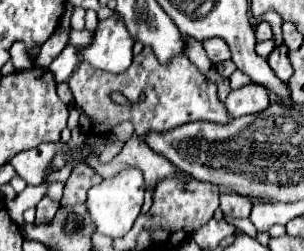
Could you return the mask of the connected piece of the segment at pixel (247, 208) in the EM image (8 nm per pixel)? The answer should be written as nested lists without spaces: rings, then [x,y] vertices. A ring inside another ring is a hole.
[[[221,194],[221,210],[225,216],[233,218],[249,218],[251,214],[251,200],[239,194]]]

